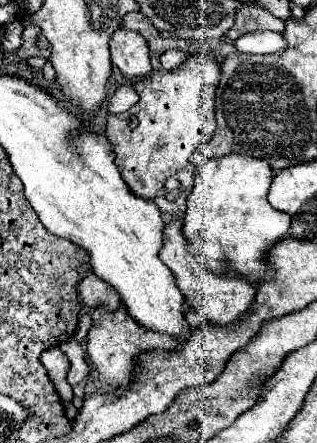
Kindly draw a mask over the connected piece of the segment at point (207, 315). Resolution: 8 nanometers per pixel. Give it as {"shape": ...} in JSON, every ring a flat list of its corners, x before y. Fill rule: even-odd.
{"shape":[[174,217,174,221,166,225,166,237,164,237,164,247,160,251,160,259,174,273,178,287,182,289,186,301,196,309,196,313,212,325,228,327,232,321,236,321,246,311,246,307,254,303,256,287,252,283,246,283,244,279,218,277,212,271,208,271,200,263,200,257,186,251,186,237,182,235,180,227,182,227,182,217]]}

